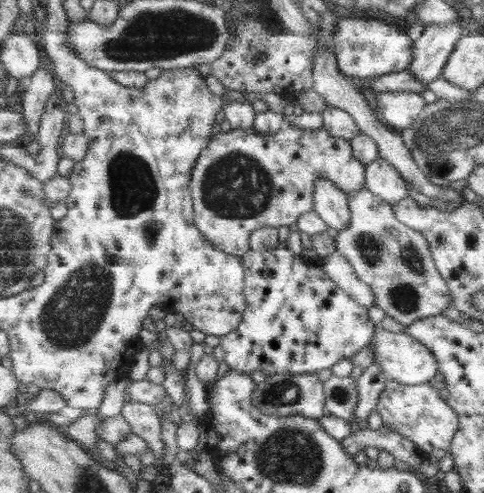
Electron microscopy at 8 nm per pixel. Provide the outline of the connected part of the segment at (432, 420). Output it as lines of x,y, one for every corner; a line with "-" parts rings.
386,380
376,411
382,417
384,426
410,438
424,459
442,459
450,452
452,442
460,430
458,412
450,406
448,400
440,397
437,385
430,383
406,385
396,380

